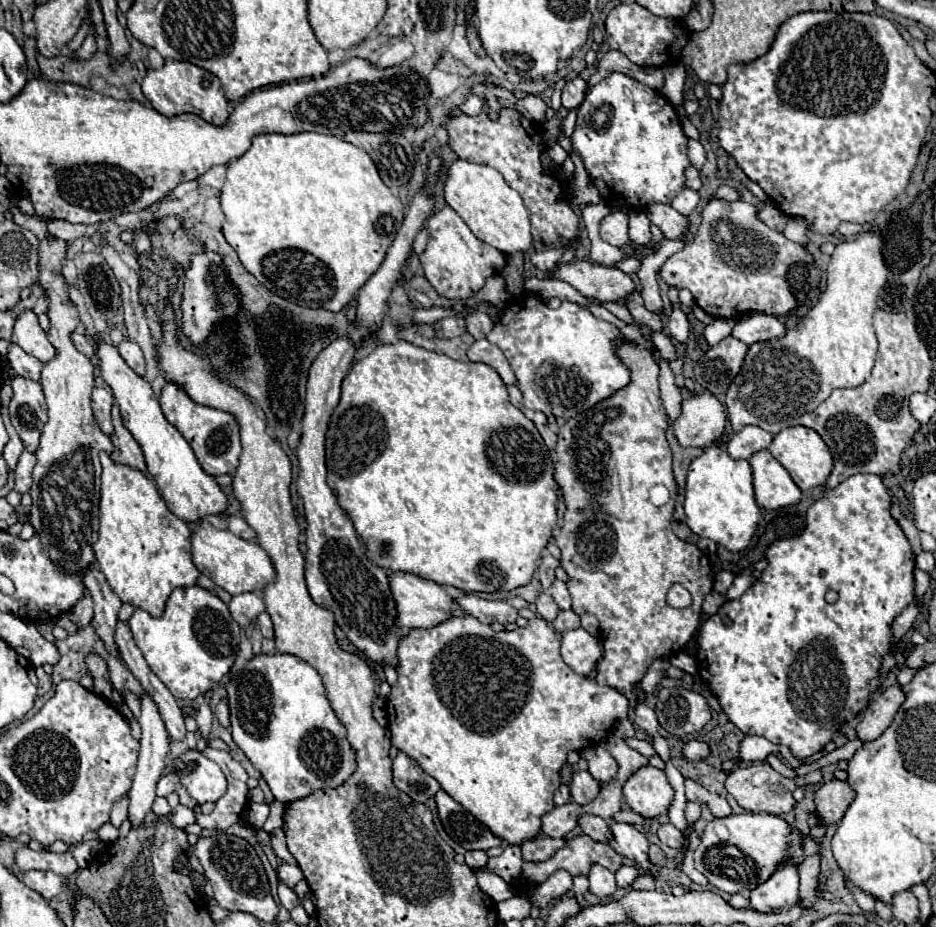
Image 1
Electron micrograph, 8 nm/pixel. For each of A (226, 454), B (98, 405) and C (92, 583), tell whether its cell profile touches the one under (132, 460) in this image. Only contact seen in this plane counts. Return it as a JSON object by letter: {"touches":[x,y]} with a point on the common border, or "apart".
{"A":"apart","B":{"touches":[111,418]},"C":"apart"}

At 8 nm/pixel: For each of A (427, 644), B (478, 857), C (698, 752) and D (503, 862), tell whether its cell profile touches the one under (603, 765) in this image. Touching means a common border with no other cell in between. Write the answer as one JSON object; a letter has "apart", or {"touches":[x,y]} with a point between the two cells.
{"A":{"touches":[589,745]},"B":"apart","C":"apart","D":"apart"}

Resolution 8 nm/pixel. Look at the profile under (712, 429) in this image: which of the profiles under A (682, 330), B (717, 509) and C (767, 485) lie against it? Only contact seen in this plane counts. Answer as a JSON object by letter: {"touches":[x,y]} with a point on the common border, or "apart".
{"A":"apart","B":{"touches":[711,444]},"C":"apart"}

